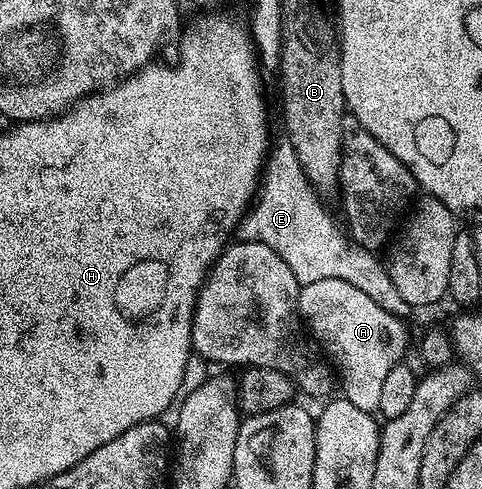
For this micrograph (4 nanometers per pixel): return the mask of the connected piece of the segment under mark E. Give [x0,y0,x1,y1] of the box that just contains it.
[235,140,411,319]

